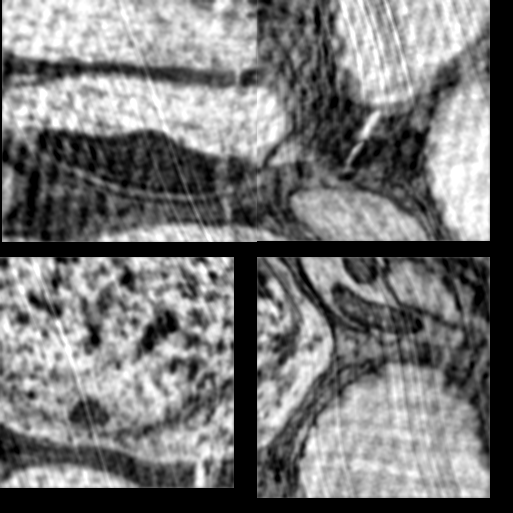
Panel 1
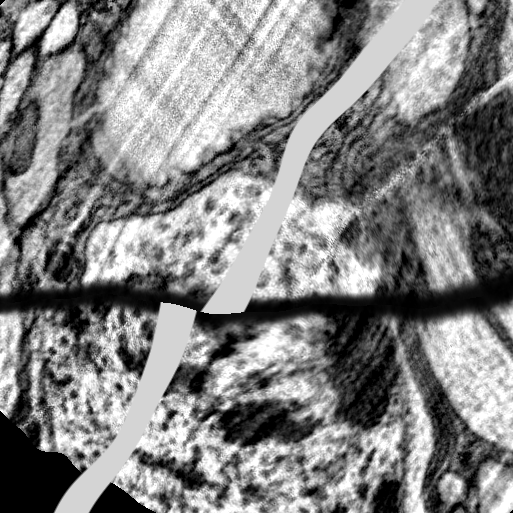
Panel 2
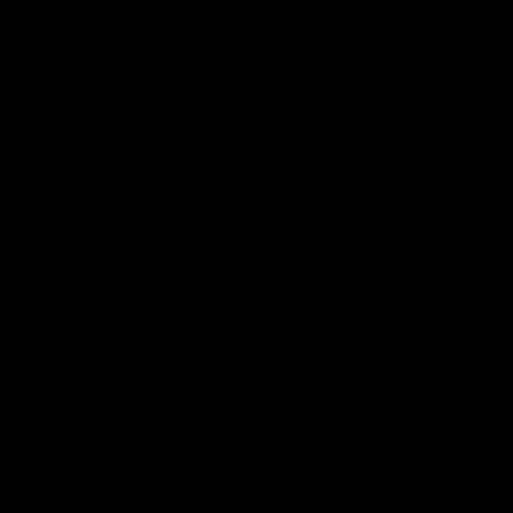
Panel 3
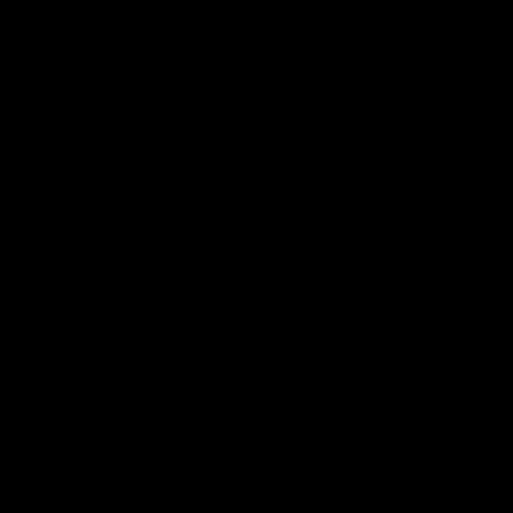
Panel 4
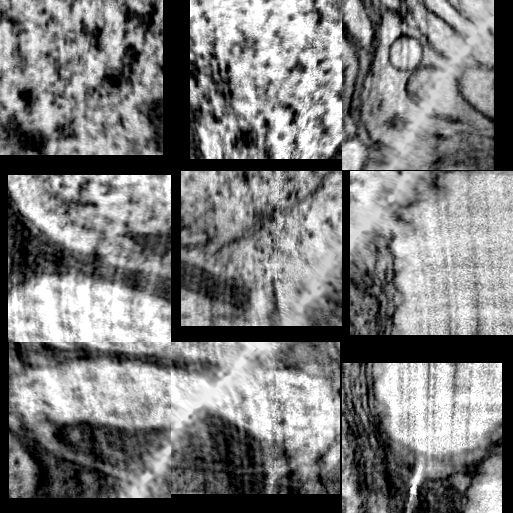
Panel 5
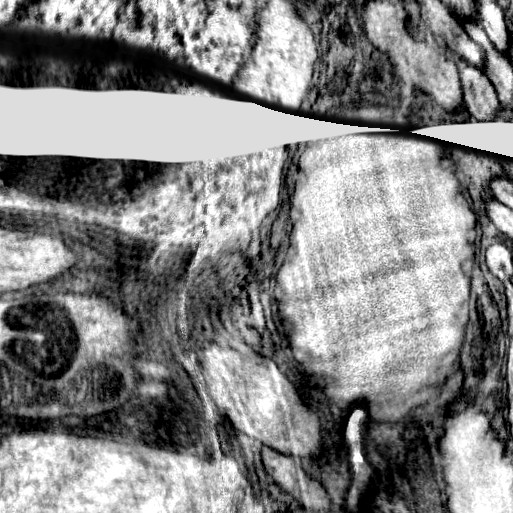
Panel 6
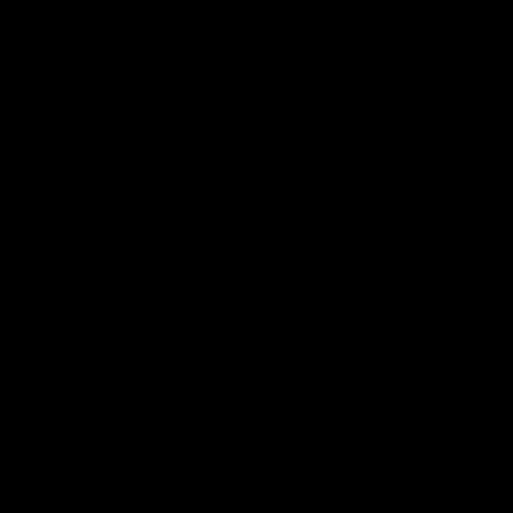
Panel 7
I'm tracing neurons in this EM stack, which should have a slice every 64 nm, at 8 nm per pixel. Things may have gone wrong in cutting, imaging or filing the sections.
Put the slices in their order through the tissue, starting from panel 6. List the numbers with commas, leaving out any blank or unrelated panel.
6, 2, 5, 1

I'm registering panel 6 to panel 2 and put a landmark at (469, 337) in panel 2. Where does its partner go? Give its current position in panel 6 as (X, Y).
(13, 270)

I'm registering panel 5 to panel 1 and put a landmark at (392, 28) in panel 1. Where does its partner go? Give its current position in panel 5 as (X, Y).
(442, 369)

